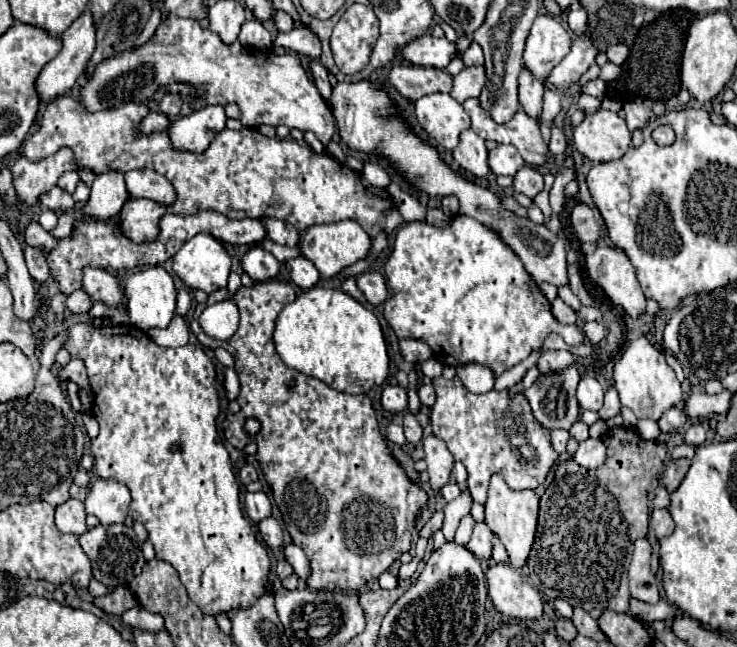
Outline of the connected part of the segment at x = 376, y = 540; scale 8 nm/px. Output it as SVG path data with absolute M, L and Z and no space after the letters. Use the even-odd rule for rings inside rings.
M280 280L256 282L250 288L240 286L236 294L228 292L228 288L222 288L218 292L212 292L206 304L210 306L222 300L232 300L240 310L240 328L232 338L222 342L216 338L208 338L208 334L204 334L204 330L198 324L202 304L196 306L190 328L202 346L210 350L220 346L228 350L236 360L236 374L240 378L240 394L236 402L240 404L240 412L236 412L232 420L228 418L222 422L224 436L238 450L242 450L250 440L258 444L256 458L264 472L266 482L272 488L274 502L282 512L286 530L290 532L294 544L298 544L310 560L312 574L308 576L306 584L312 590L356 592L366 582L386 572L392 566L392 562L400 558L402 552L410 550L410 536L414 530L414 522L420 510L424 508L428 494L418 484L408 480L404 468L388 452L388 446L380 436L376 412L368 396L364 394L354 396L334 390L332 386L328 386L318 378L288 368L276 354L272 340L276 318L286 304L296 300L294 284ZM250 416L256 416L262 424L262 430L254 438L248 436L242 428L244 420Z

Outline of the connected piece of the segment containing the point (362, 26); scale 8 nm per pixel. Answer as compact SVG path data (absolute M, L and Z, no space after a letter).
M352 4L338 24L334 26L332 38L330 38L330 48L336 60L336 66L342 72L358 72L360 70L360 58L364 56L362 50L366 46L372 48L374 44L374 30L376 30L376 14L372 8L362 6L362 4Z

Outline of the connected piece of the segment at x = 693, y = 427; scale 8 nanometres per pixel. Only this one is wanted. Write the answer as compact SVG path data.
M690 424L684 432L684 442L690 446L700 446L706 438L706 430L700 424Z

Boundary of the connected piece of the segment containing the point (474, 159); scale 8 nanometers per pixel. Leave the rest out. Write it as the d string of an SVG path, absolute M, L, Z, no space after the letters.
M470 128L460 134L460 142L454 148L454 162L464 170L478 178L488 174L488 150L484 138L480 138Z

